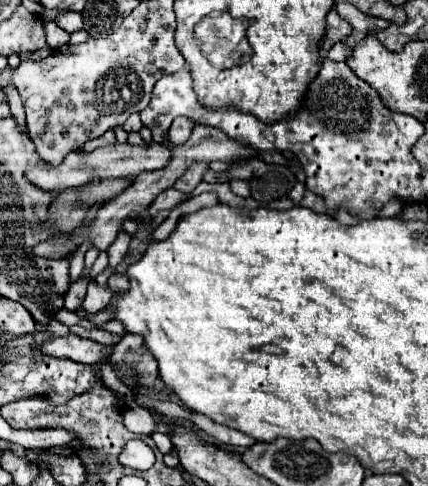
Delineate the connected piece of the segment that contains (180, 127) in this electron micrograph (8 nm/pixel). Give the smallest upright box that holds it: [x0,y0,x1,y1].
[168,117,194,145]

